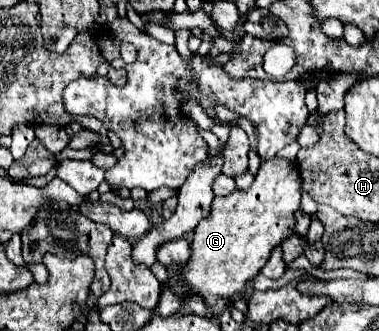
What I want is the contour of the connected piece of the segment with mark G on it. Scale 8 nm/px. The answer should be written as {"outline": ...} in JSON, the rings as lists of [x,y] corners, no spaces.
{"outline":[[[273,157],[269,161],[261,161],[261,167],[255,175],[255,181],[249,189],[215,197],[211,203],[211,213],[199,221],[195,227],[195,235],[191,241],[191,261],[183,269],[183,281],[189,287],[191,293],[199,293],[211,313],[221,313],[225,303],[245,289],[245,285],[261,271],[261,267],[269,261],[271,251],[281,245],[287,237],[291,237],[295,231],[295,211],[301,205],[301,165],[297,159],[283,159]]]}

